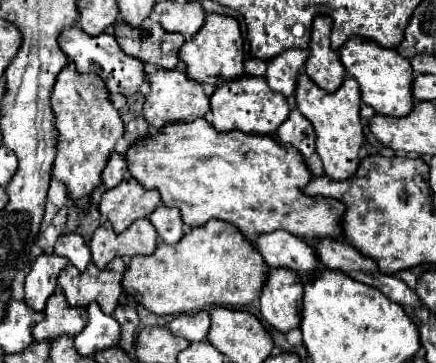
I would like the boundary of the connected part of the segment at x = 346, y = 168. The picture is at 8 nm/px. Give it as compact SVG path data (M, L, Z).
M305 73L299 75L295 87L297 111L305 115L317 133L317 153L323 161L325 175L331 179L351 177L359 165L359 149L363 145L363 125L359 119L359 85L353 77L347 77L335 93L327 93L313 83Z

